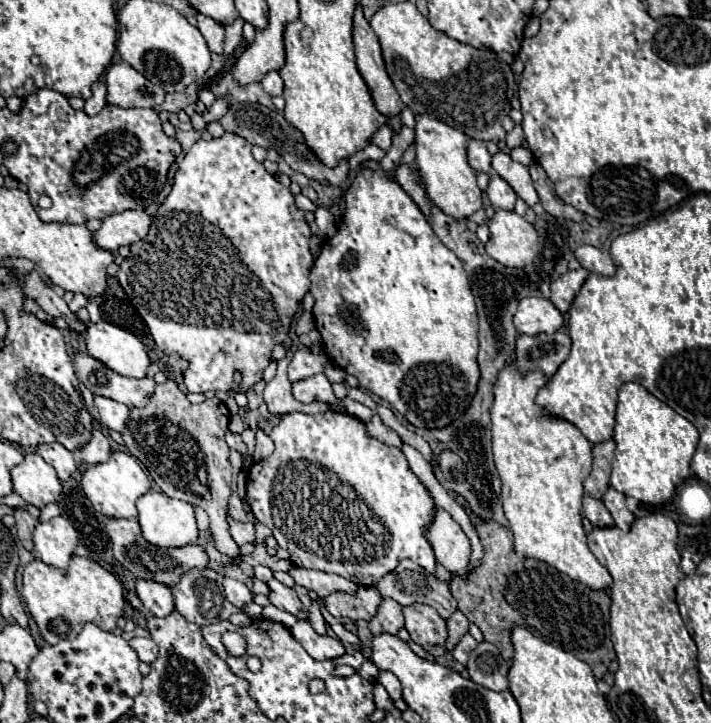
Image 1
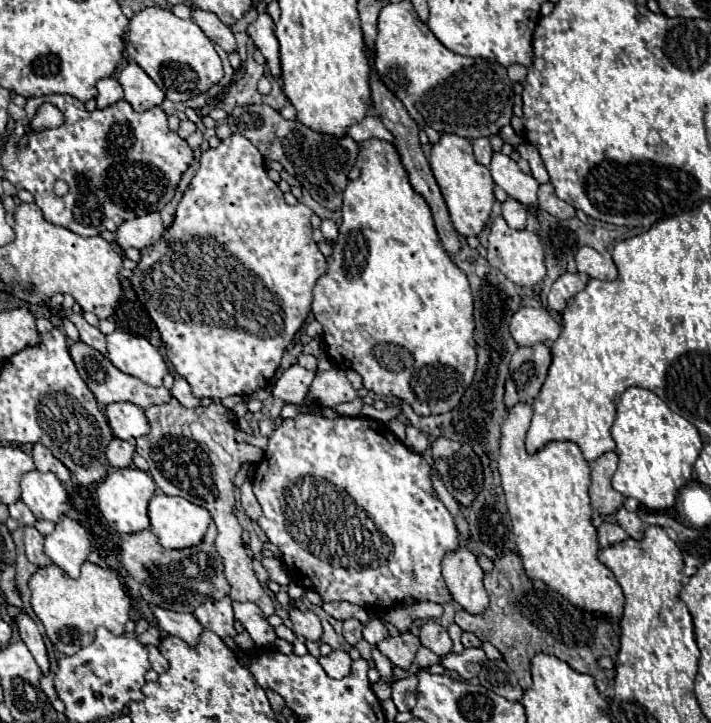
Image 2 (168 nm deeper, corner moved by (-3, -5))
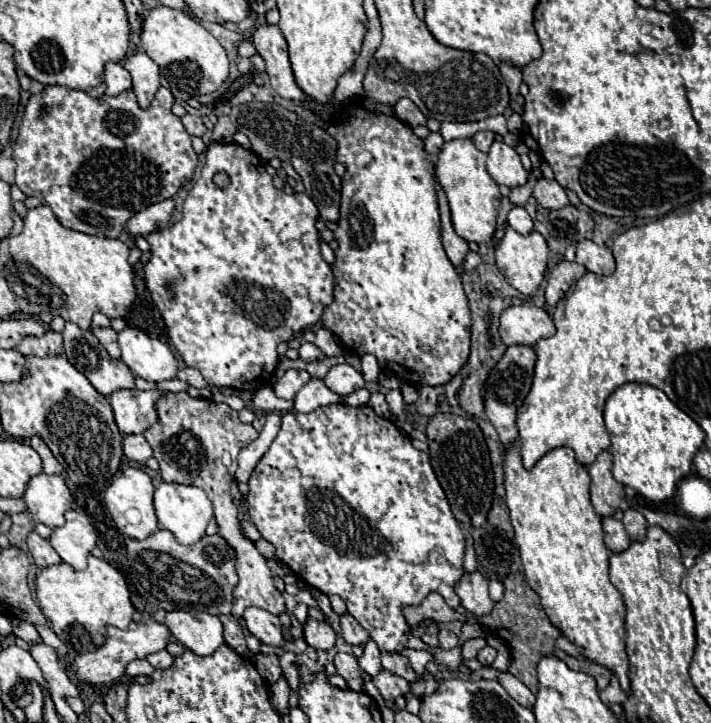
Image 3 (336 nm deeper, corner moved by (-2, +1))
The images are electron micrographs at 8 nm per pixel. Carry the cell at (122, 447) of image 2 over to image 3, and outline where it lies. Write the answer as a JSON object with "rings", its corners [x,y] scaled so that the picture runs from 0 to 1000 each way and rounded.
{"rings":[[[184,600],[184,603],[176,603],[173,606],[173,628],[181,636],[190,636],[190,639],[204,642],[207,633],[212,631],[212,620],[210,620],[207,609],[198,600]]]}

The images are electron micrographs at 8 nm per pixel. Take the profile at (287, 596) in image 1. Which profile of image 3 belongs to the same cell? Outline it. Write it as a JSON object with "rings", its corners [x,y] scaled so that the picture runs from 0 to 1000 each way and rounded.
{"rings":[[[432,855],[426,866],[426,880],[435,893],[446,899],[463,899],[471,891],[471,874],[460,860],[449,860],[443,855]]]}

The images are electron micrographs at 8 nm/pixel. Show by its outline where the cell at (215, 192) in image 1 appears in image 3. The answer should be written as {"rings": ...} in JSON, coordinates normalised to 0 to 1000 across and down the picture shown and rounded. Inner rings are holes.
{"rings":[[[333,196],[294,199],[288,230],[283,235],[283,246],[269,257],[263,274],[257,277],[257,293],[255,293],[257,302],[249,310],[243,310],[241,315],[232,315],[226,321],[215,321],[215,324],[204,326],[204,332],[212,340],[212,357],[204,365],[204,396],[232,443],[232,451],[235,451],[235,459],[238,459],[238,467],[241,467],[246,484],[252,487],[252,492],[257,495],[257,501],[263,506],[277,509],[286,517],[294,537],[305,537],[305,539],[328,537],[336,542],[345,542],[345,539],[359,542],[359,539],[376,534],[384,523],[384,515],[390,509],[390,479],[395,473],[409,470],[412,462],[449,445],[454,426],[468,415],[468,379],[466,379],[466,368],[454,360],[454,354],[449,349],[449,321],[443,315],[443,304],[446,304],[449,293],[446,293],[446,285],[440,282],[440,277],[429,268],[404,271],[398,263],[392,268],[392,263],[384,257],[384,246],[376,241],[373,230],[353,210],[345,210],[342,205],[339,207],[336,205],[339,205],[339,199],[333,199]],[[308,238],[316,238],[322,243],[322,257],[308,260],[300,252],[300,243]]]}

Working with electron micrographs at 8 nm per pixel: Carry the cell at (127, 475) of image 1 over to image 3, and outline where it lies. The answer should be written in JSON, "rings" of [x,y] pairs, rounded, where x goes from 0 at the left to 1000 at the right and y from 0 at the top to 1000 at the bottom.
{"rings":[[[176,647],[159,658],[148,678],[148,700],[170,739],[198,747],[221,733],[221,714],[215,705],[215,667],[198,647]]]}

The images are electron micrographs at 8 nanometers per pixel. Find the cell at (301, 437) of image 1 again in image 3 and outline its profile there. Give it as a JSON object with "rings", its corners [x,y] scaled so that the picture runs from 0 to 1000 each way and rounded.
{"rings":[[[477,556],[477,559],[466,559],[466,562],[451,562],[435,573],[415,573],[415,570],[398,573],[395,595],[392,595],[390,606],[384,609],[384,614],[378,617],[378,622],[373,625],[373,631],[359,645],[353,664],[350,664],[350,675],[353,675],[350,689],[347,689],[350,716],[356,719],[356,725],[367,736],[367,741],[387,755],[387,761],[390,761],[387,769],[401,783],[406,783],[406,788],[415,797],[421,797],[429,808],[440,811],[443,816],[449,816],[460,824],[463,822],[480,824],[488,835],[491,849],[519,874],[519,880],[533,891],[536,899],[556,902],[556,899],[570,896],[570,871],[581,871],[581,869],[567,855],[567,846],[564,846],[567,838],[589,835],[603,819],[617,819],[634,841],[646,838],[646,824],[640,822],[640,808],[654,791],[651,788],[654,741],[648,736],[648,728],[632,703],[626,680],[603,642],[603,631],[592,622],[584,622],[578,614],[578,606],[570,603],[550,581],[530,575],[522,562],[488,562],[488,559]]]}

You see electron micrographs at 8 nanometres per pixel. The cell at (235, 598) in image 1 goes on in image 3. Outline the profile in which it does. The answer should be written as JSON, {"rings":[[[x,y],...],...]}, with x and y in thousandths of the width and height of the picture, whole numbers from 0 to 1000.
{"rings":[[[345,841],[342,858],[347,863],[347,871],[364,882],[370,891],[378,893],[398,893],[401,882],[398,882],[398,869],[390,852],[381,852],[381,846],[367,844],[367,841]]]}

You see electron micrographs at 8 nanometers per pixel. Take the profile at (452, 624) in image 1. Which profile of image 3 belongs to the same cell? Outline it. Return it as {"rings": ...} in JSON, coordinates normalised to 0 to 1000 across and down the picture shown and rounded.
{"rings":[[[665,882],[665,885],[657,885],[657,888],[651,891],[648,907],[651,907],[654,913],[662,913],[662,910],[668,910],[668,907],[671,907],[671,902],[674,902],[679,893],[682,893],[682,885],[679,885],[679,882]]]}

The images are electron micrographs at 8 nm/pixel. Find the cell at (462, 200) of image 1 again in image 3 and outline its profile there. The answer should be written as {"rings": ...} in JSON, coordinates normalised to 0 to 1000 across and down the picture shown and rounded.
{"rings":[[[657,191],[626,196],[612,224],[612,243],[629,268],[640,321],[657,335],[671,335],[671,337],[685,335],[693,326],[699,315],[699,290],[705,282],[702,257],[688,243],[682,224],[685,216],[668,205],[665,194]]]}

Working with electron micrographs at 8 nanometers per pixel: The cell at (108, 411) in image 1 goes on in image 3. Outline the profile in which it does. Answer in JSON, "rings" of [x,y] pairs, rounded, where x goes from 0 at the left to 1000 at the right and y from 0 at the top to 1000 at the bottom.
{"rings":[[[165,539],[153,548],[162,584],[173,600],[201,600],[210,589],[221,584],[221,567],[218,567],[218,553],[229,548],[221,539]]]}

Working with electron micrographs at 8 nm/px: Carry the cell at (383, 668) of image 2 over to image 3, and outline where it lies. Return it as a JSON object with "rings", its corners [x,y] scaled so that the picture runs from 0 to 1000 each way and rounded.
{"rings":[[[536,924],[533,932],[527,932],[522,941],[530,949],[530,954],[536,957],[539,968],[544,968],[544,971],[553,971],[558,963],[567,963],[575,957],[575,943],[567,941],[564,935],[556,935],[553,929],[544,929],[541,924]]]}

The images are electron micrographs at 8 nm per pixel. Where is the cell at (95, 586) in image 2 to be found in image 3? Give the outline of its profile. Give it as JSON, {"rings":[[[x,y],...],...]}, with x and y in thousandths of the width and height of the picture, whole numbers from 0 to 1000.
{"rings":[[[125,769],[125,780],[114,791],[91,777],[55,788],[49,822],[72,871],[105,902],[128,902],[142,893],[148,885],[148,866],[181,869],[190,846],[176,799],[153,777],[134,769]]]}

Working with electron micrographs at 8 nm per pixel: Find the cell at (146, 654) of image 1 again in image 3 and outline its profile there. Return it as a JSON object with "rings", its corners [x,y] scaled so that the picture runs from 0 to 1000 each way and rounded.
{"rings":[[[224,899],[224,902],[212,905],[212,907],[207,907],[207,916],[215,924],[238,924],[243,918],[243,907],[235,899]]]}

